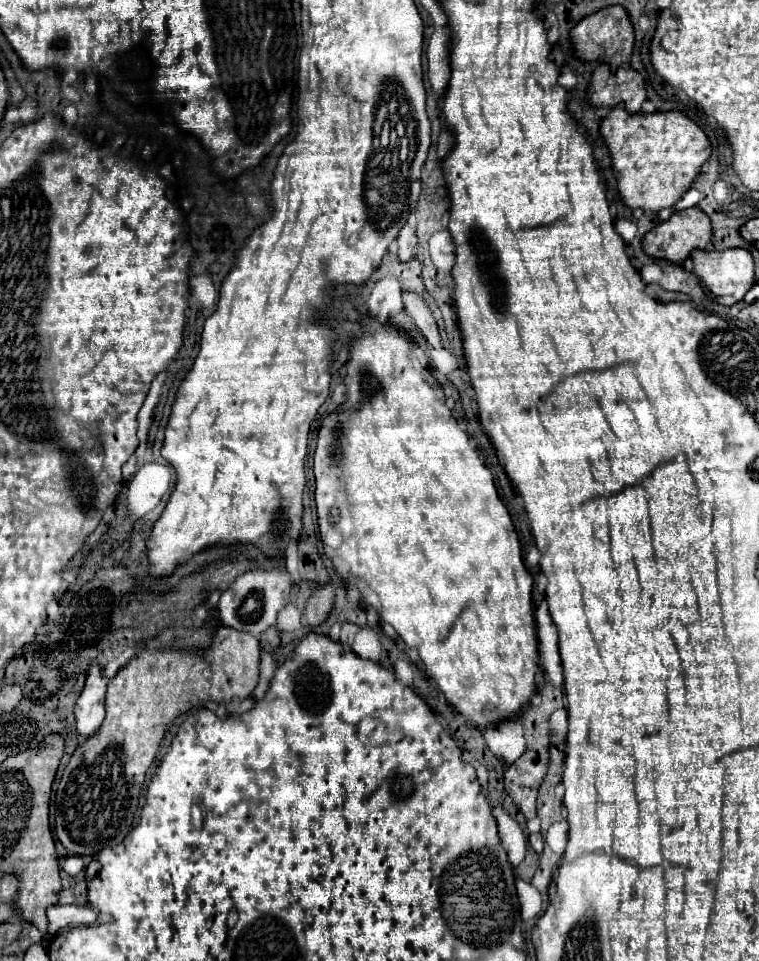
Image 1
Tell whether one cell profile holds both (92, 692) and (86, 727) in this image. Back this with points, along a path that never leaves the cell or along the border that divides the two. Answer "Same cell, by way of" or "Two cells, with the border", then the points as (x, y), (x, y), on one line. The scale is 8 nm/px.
Same cell, by way of (85, 721)

